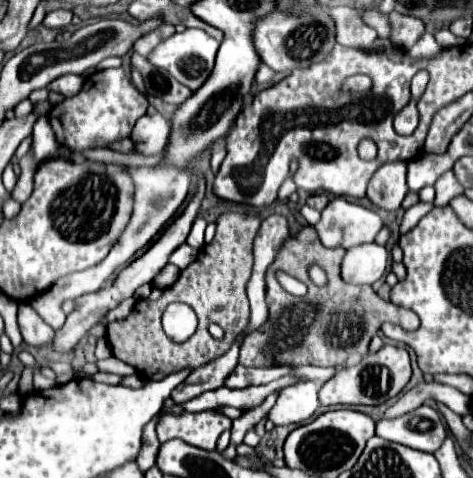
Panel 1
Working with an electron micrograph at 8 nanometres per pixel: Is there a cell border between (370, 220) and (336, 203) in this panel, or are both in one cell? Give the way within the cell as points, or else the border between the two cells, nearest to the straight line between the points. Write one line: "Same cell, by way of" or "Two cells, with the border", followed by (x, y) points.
Same cell, by way of (353, 215)

